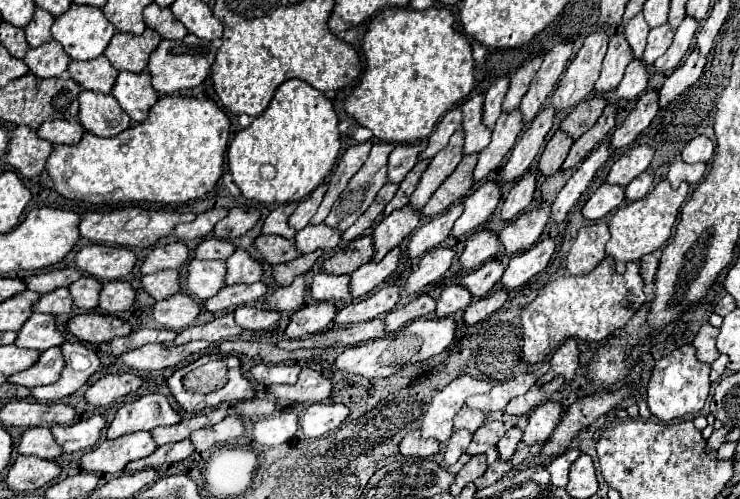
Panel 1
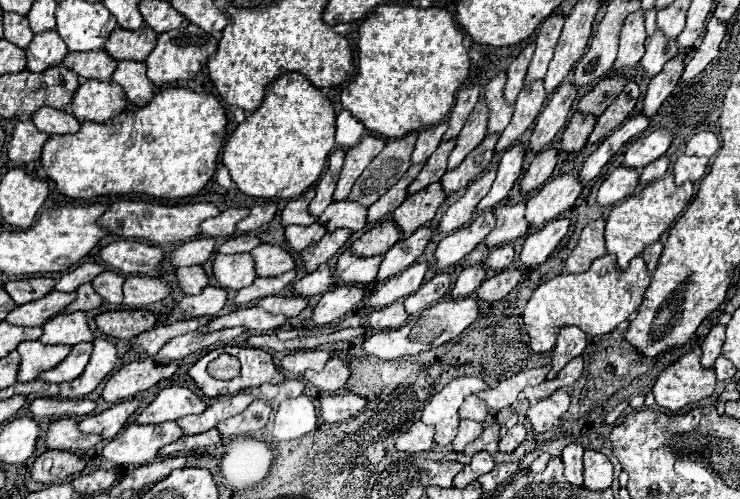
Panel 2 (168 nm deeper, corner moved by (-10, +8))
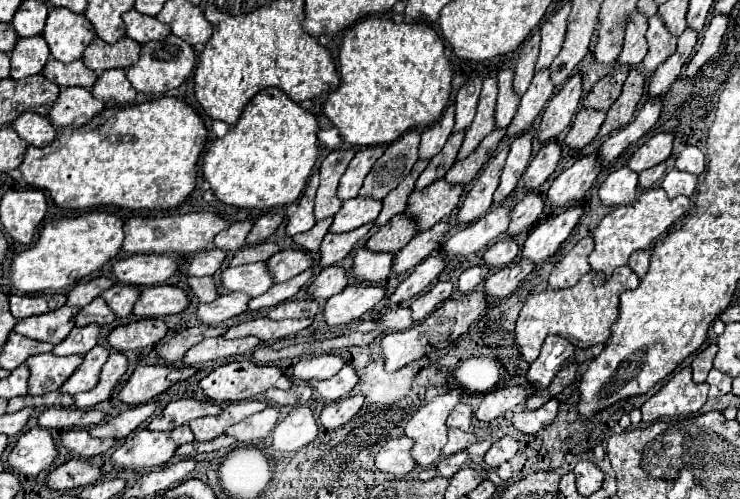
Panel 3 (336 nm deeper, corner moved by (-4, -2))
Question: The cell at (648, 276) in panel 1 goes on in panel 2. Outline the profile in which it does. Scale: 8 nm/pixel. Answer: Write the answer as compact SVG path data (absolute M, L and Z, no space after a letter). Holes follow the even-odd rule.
M654 242L648 248L644 248L642 258L646 260L646 266L648 266L648 272L650 274L654 274L656 266L658 266L658 260L660 260L660 254L662 254L662 244L660 242Z

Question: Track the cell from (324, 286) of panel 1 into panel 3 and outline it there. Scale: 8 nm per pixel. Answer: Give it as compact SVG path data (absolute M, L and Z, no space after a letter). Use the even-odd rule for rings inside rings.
M360 248L354 256L354 276L362 282L384 282L390 276L392 264L396 254L386 252L374 252L368 248Z

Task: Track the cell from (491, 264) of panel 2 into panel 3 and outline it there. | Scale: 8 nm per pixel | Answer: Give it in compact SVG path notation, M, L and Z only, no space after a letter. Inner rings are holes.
M504 238L496 244L492 244L486 254L484 254L484 262L490 266L490 268L502 268L502 266L508 266L514 262L514 258L518 256L518 242L514 238Z

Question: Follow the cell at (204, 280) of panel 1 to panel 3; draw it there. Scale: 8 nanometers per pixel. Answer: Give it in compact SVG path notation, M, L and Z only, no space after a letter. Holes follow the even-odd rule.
M256 262L256 264L226 268L222 272L222 284L228 292L240 290L250 296L260 296L274 286L274 280L272 274L268 272L266 262Z

